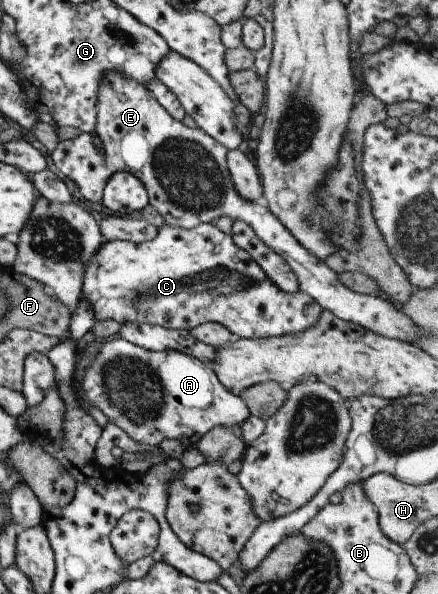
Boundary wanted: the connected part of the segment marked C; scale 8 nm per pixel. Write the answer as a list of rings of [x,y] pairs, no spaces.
[[[208,222],[197,225],[192,229],[184,229],[172,227],[164,224],[158,228],[158,235],[151,240],[134,243],[126,240],[114,240],[106,242],[98,251],[92,255],[86,264],[86,269],[83,275],[83,284],[81,295],[85,302],[93,311],[94,317],[98,322],[106,322],[107,320],[114,320],[124,325],[125,323],[148,324],[151,326],[162,326],[169,330],[192,330],[200,324],[208,322],[216,322],[223,325],[238,338],[246,339],[264,339],[269,337],[278,337],[290,332],[299,332],[308,329],[321,314],[321,307],[317,301],[314,301],[306,293],[300,291],[295,294],[284,293],[266,274],[262,268],[254,261],[254,258],[244,249],[239,248],[232,239],[231,234],[223,232],[216,222]]]

